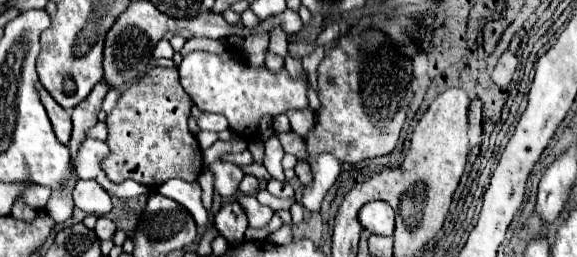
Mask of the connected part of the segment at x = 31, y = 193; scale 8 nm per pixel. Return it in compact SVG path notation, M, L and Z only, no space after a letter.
M31 184L23 194L21 198L33 208L33 210L43 210L47 200L51 198L51 188L47 186L39 186L39 184Z

